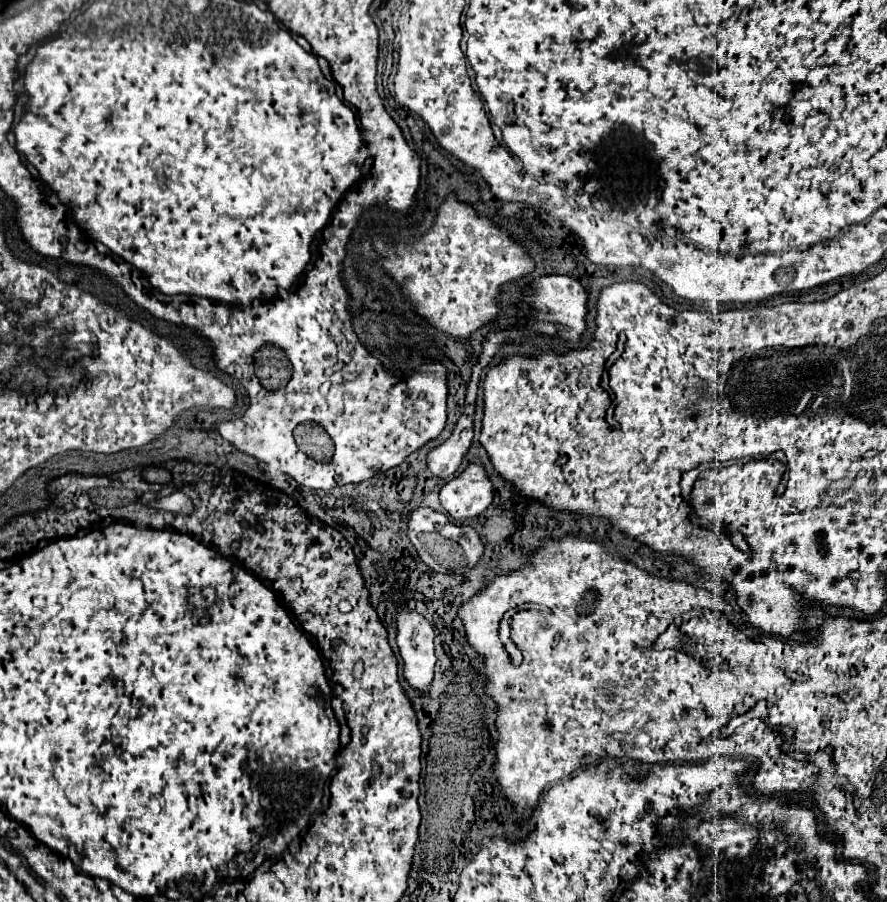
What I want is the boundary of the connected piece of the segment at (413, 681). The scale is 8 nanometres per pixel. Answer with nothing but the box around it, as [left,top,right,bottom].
[398,613,434,697]

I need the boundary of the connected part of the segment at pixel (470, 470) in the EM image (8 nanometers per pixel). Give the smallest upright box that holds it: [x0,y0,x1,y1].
[440,463,492,523]

